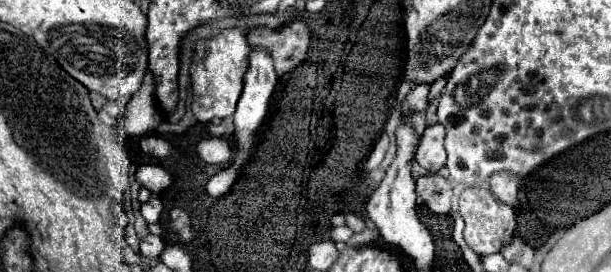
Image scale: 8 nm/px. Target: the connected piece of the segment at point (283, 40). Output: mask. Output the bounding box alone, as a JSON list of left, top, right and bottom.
[247,21,309,77]

